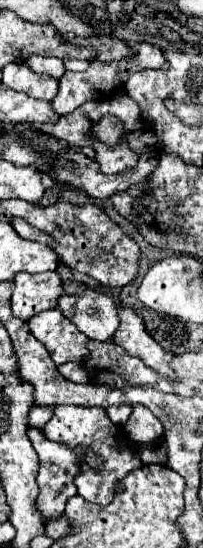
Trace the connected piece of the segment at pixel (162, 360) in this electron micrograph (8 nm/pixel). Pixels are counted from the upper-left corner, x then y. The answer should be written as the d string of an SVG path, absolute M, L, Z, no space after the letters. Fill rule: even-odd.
M118 305L118 319L120 325L110 339L114 345L118 343L122 349L126 349L130 355L140 357L148 367L158 371L160 375L172 379L174 371L168 365L168 353L148 335L144 327L144 319L140 319L138 313L134 313L130 307Z

